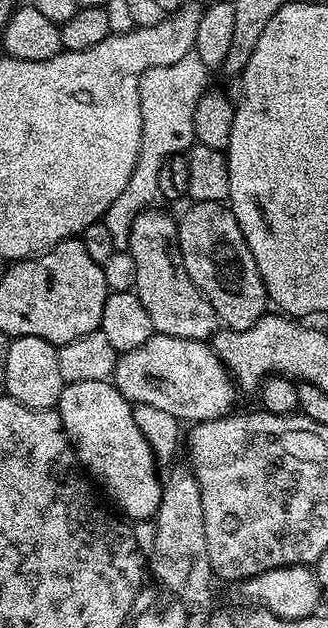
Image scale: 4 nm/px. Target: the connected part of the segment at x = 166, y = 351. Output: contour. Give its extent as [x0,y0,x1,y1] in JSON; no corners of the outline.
[112,333,240,423]

